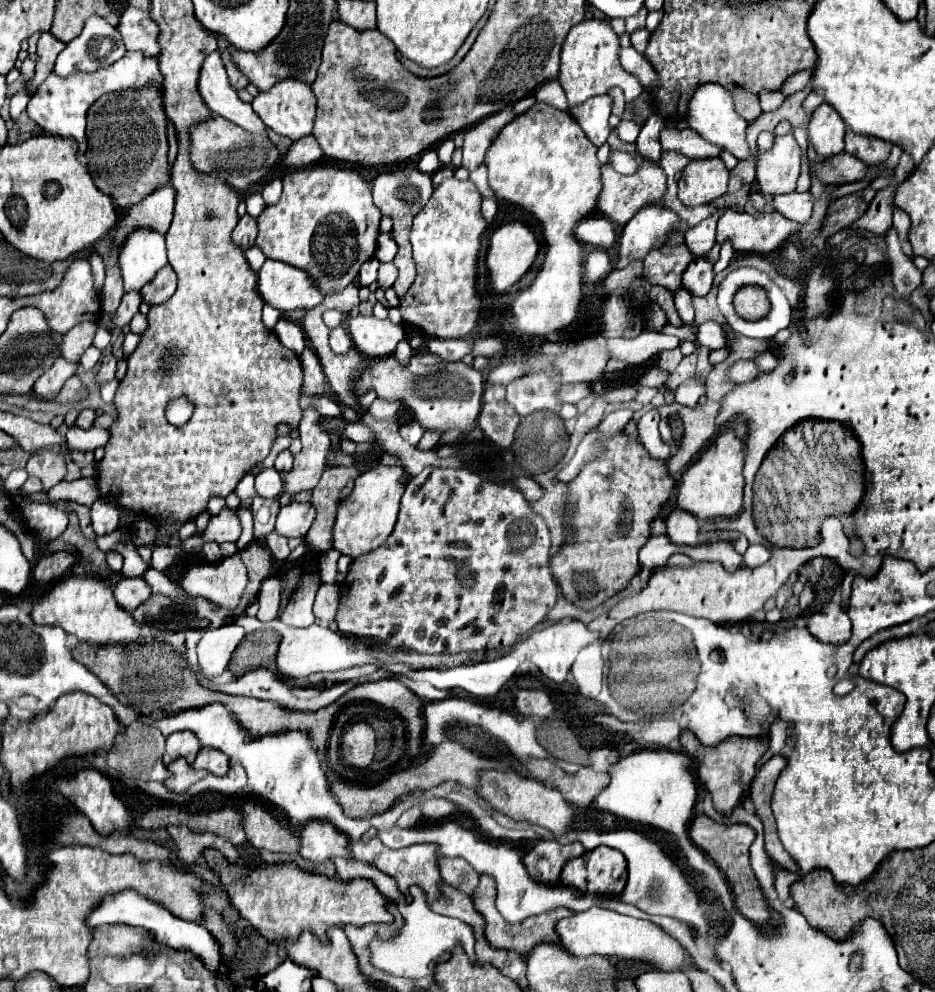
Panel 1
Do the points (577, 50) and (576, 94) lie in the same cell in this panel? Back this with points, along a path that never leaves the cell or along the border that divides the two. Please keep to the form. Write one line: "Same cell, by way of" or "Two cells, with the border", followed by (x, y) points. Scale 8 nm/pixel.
Same cell, by way of (566, 74)

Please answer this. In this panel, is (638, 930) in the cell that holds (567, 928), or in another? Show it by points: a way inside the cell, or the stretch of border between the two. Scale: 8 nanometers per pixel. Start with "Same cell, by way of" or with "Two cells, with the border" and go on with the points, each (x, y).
Same cell, by way of (566, 931)

